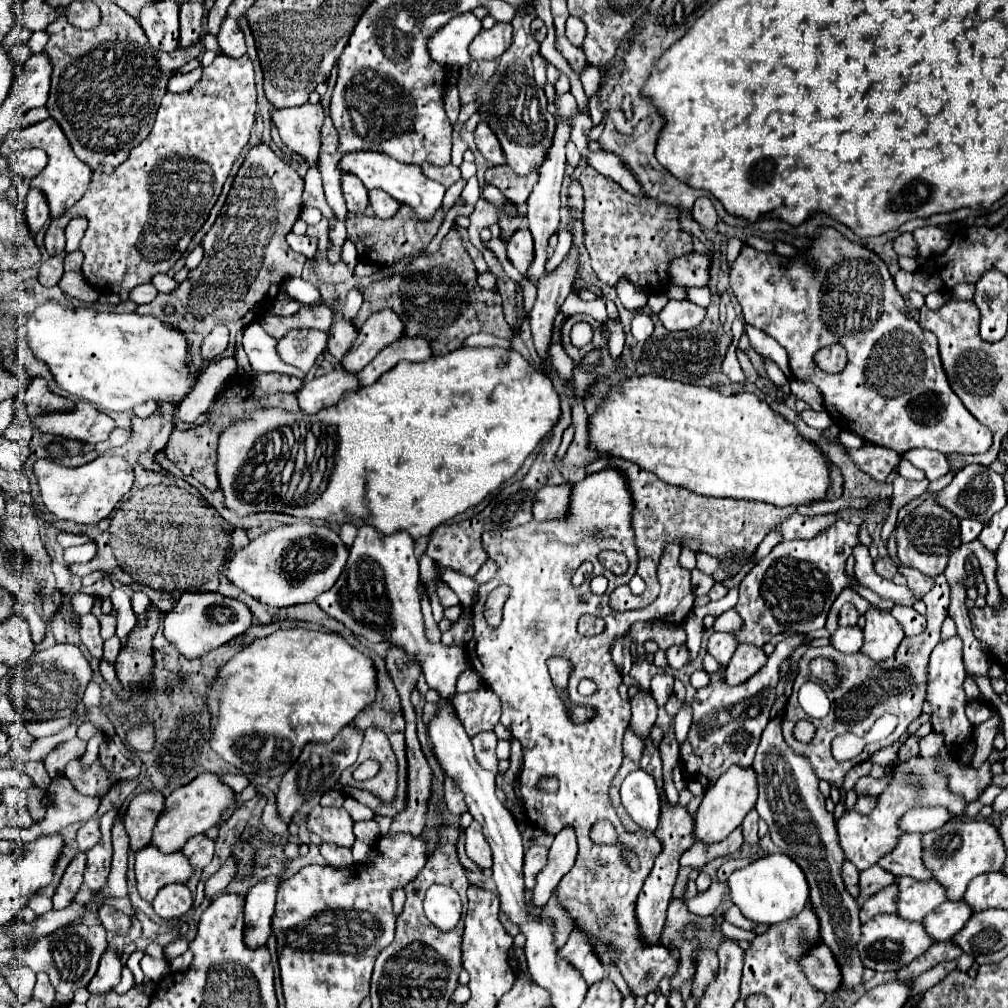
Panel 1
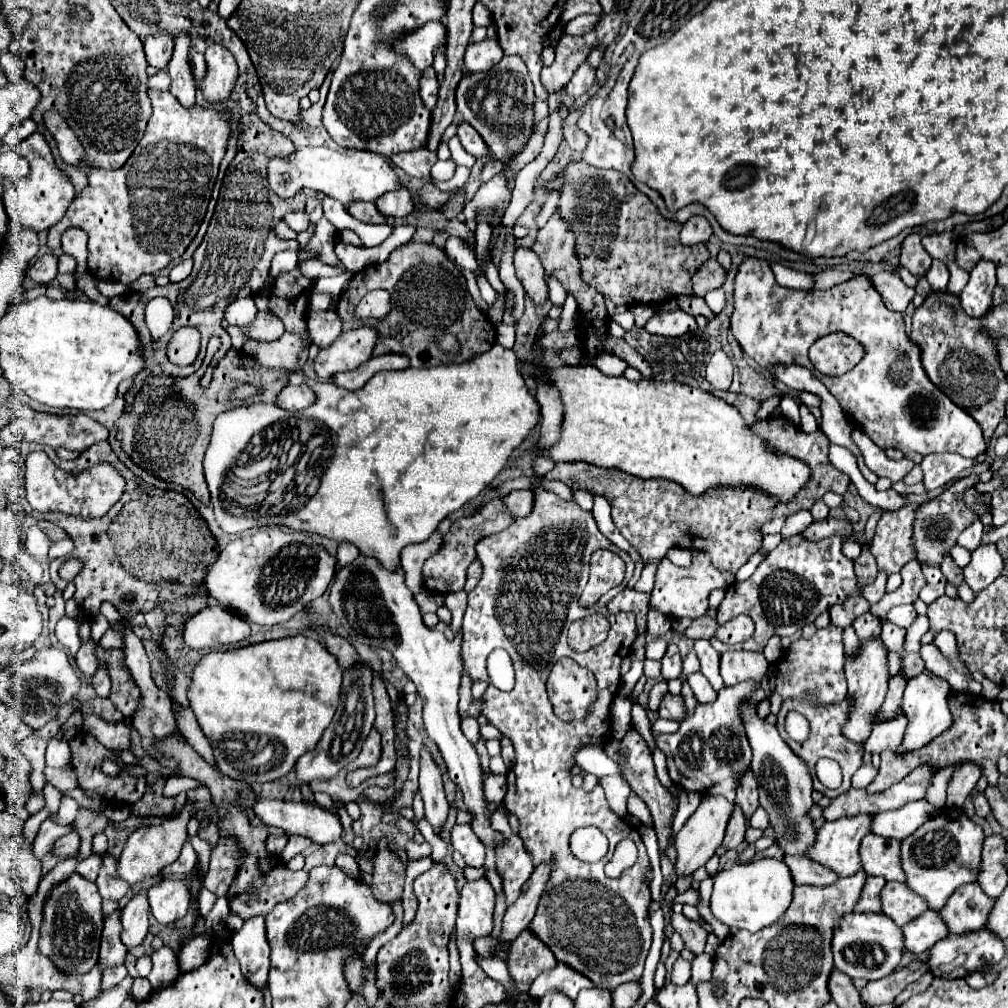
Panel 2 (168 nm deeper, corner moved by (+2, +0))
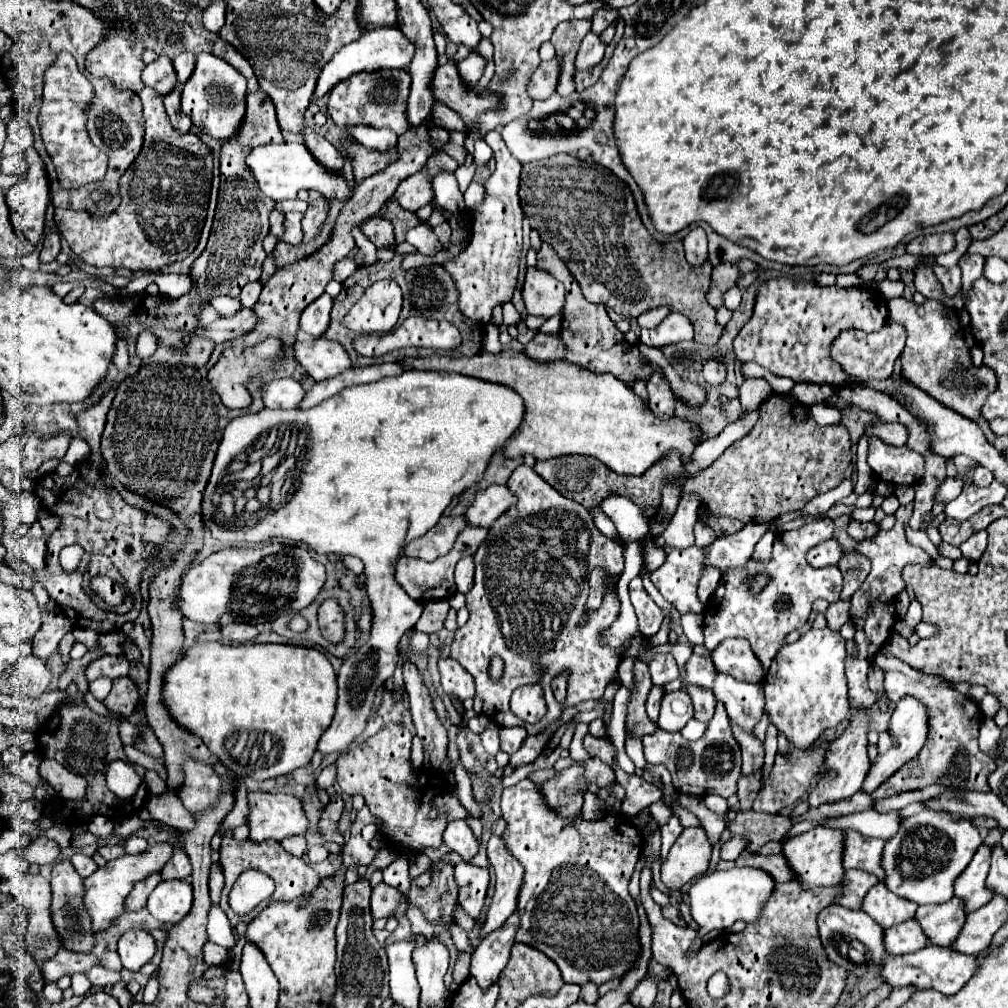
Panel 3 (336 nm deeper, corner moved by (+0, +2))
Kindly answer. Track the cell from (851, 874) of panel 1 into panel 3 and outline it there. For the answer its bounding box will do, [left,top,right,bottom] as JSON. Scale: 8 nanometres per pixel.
[717,853,793,883]

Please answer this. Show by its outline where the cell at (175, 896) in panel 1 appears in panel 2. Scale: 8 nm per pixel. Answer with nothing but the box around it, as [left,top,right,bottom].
[149,879,191,925]

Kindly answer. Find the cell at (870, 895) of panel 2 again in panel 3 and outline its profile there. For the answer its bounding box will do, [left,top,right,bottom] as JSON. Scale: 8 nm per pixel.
[837,869,879,909]

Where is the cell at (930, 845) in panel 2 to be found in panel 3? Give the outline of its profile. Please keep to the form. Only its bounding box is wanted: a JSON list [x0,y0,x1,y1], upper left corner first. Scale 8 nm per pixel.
[881,809,983,905]

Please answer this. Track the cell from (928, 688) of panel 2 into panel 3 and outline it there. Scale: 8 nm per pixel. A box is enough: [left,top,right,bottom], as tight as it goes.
[863,697,929,795]

